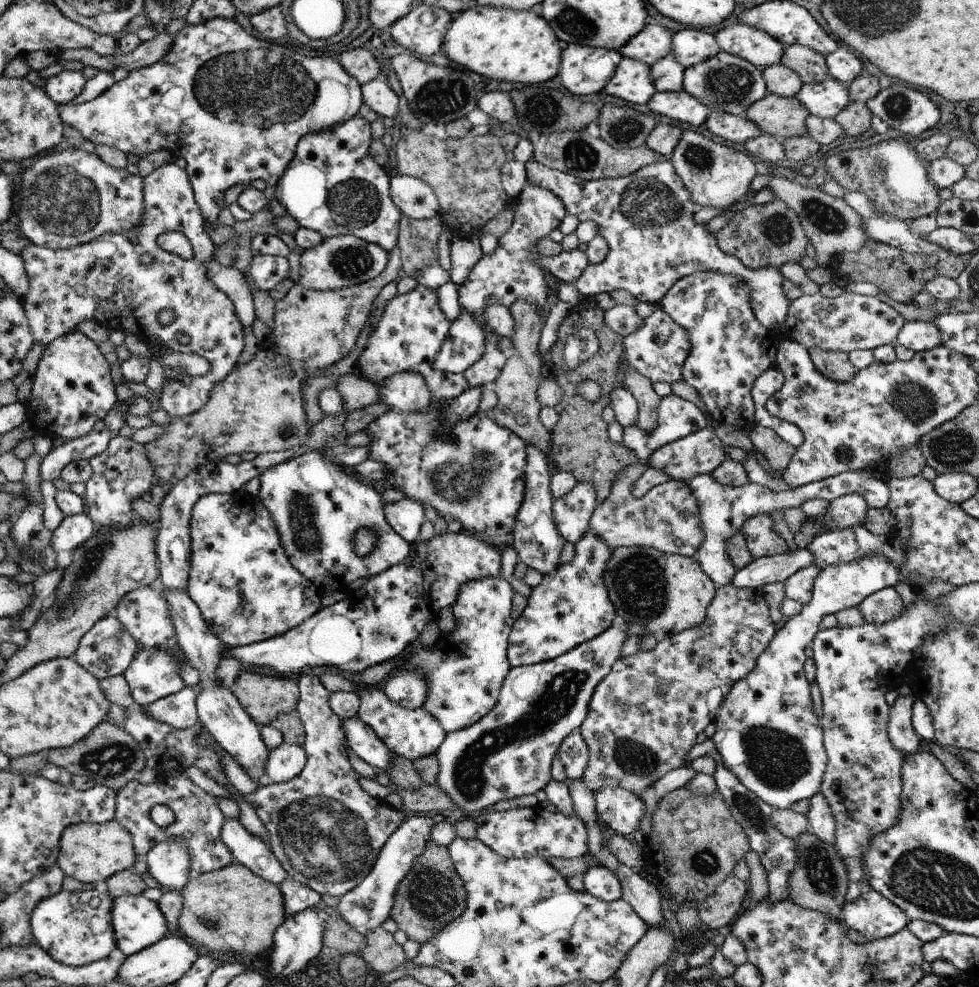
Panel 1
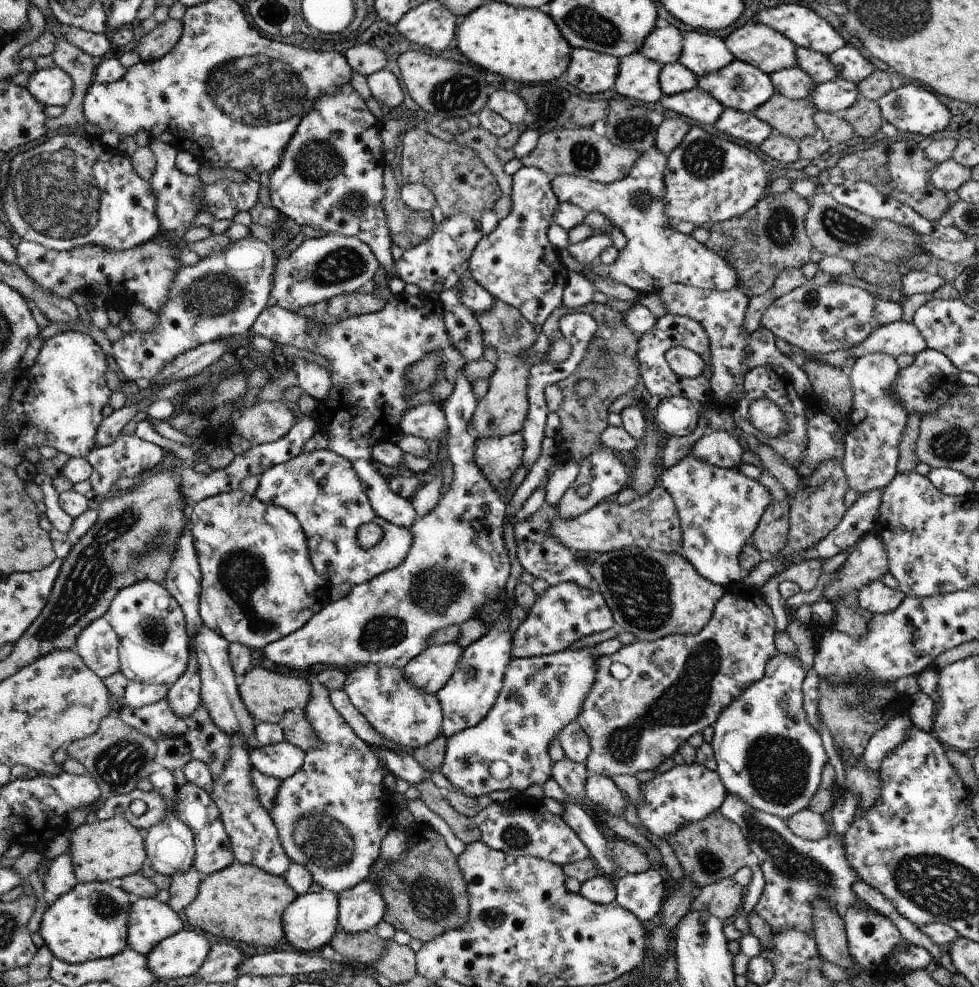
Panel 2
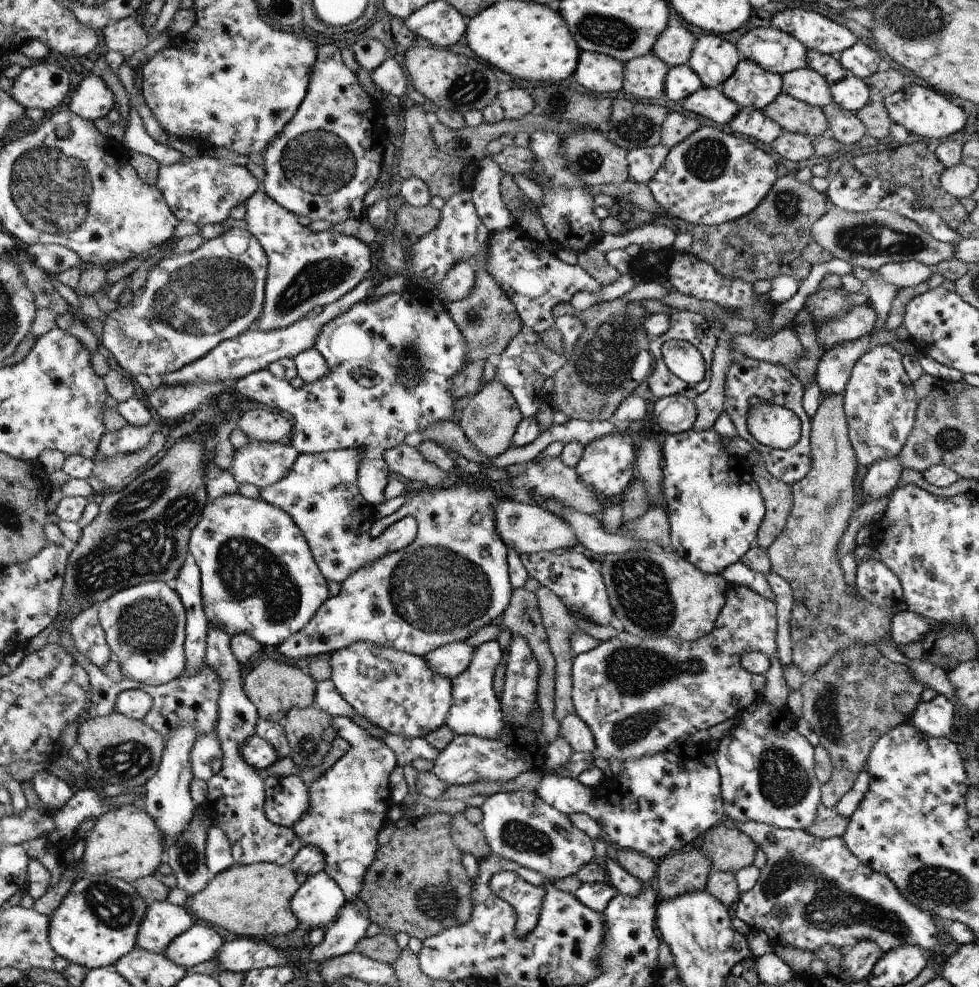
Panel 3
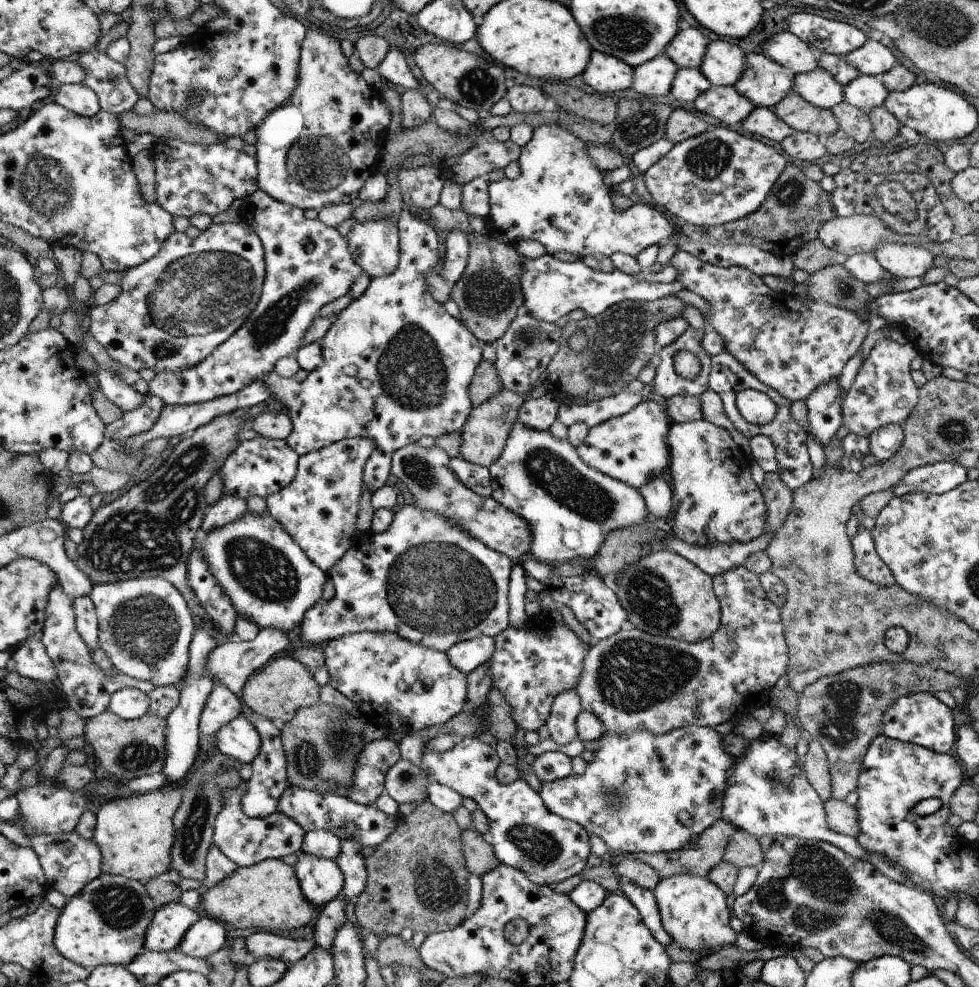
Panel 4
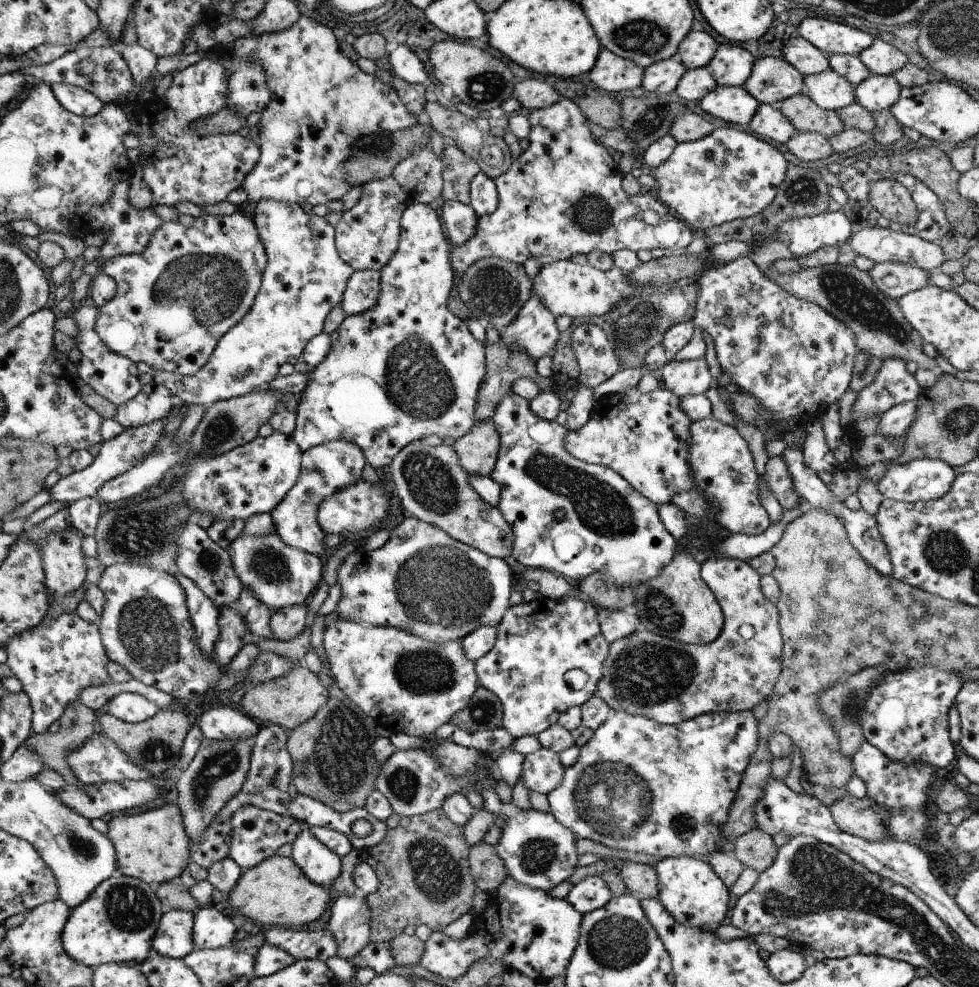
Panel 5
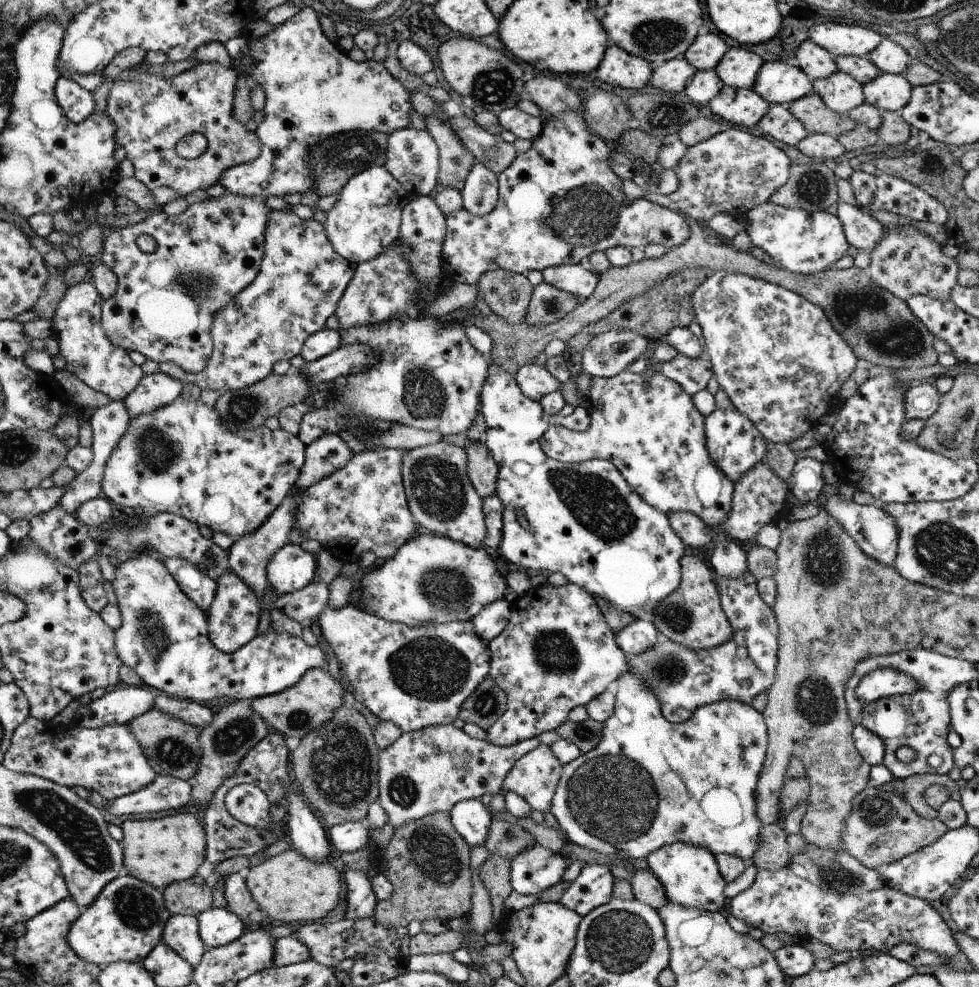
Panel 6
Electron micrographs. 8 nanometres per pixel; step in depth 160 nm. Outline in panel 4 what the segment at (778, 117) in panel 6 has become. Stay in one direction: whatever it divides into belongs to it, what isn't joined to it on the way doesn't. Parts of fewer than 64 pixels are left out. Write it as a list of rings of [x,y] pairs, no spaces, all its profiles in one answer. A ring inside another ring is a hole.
[[[756,107],[752,114],[741,123],[742,128],[749,135],[754,134],[754,136],[779,143],[794,132],[788,124],[776,116],[773,109],[766,107]]]

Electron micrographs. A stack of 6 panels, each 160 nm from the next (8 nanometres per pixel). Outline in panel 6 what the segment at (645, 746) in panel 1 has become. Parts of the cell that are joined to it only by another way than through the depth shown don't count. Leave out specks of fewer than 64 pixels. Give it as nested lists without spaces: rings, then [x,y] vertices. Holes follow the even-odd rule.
[[[748,570],[741,577],[718,577],[723,608],[734,628],[733,638],[720,647],[693,649],[661,635],[653,647],[627,656],[627,672],[639,677],[660,698],[666,720],[681,723],[701,706],[721,700],[751,705],[775,681],[779,626],[773,611],[757,589],[757,579]]]

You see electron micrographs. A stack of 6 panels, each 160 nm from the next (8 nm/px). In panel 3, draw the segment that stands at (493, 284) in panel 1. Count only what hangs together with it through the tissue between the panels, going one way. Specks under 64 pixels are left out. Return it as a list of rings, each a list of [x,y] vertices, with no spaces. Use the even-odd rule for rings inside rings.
[[[518,223],[490,234],[486,246],[489,249],[485,268],[514,303],[523,326],[532,332],[541,333],[554,326],[556,319],[552,315],[552,308],[556,304],[570,302],[576,292],[594,292],[603,287],[580,265],[568,264],[558,258],[556,247],[547,251],[542,243],[528,235]]]

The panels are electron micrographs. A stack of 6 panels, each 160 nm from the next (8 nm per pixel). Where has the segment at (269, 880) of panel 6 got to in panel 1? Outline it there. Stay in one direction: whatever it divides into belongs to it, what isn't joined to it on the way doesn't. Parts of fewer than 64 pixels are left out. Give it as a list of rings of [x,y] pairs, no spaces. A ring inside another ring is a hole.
[[[232,862],[228,867],[210,871],[190,879],[180,891],[183,896],[178,928],[191,944],[204,946],[209,952],[253,954],[255,957],[270,950],[276,940],[277,928],[285,922],[284,896],[280,886],[265,881],[243,864]]]

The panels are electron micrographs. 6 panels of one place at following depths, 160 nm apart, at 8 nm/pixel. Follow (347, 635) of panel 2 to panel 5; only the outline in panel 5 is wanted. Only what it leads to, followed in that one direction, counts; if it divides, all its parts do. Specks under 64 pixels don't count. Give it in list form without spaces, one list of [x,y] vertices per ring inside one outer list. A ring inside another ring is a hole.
[[[407,517],[401,524],[398,524],[390,532],[390,537],[386,543],[373,551],[359,551],[358,557],[354,554],[349,554],[344,558],[343,562],[337,569],[337,584],[341,588],[341,597],[335,611],[331,617],[332,619],[342,619],[345,621],[365,622],[366,624],[374,625],[375,627],[394,627],[404,629],[407,633],[412,633],[426,639],[427,641],[447,643],[460,641],[469,635],[471,632],[480,627],[497,627],[501,620],[505,618],[508,613],[508,598],[512,594],[512,576],[510,576],[510,567],[503,558],[490,558],[490,555],[476,550],[473,546],[464,544],[462,541],[457,541],[444,532],[438,525],[427,523],[426,521],[417,519],[416,517]]]

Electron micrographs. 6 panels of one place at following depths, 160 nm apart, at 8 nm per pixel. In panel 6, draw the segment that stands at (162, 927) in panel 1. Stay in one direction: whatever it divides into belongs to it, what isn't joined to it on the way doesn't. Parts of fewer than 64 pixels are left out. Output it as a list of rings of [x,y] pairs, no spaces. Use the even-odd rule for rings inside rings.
[[[174,915],[166,923],[162,941],[189,961],[194,970],[207,950],[199,932],[199,920],[192,915]]]

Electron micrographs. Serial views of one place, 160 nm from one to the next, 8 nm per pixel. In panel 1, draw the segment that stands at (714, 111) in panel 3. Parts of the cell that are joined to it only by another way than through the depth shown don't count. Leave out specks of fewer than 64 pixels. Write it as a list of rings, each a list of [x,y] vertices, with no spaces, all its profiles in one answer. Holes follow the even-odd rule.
[[[657,91],[647,104],[648,108],[670,120],[700,126],[707,122],[713,110],[686,91]]]

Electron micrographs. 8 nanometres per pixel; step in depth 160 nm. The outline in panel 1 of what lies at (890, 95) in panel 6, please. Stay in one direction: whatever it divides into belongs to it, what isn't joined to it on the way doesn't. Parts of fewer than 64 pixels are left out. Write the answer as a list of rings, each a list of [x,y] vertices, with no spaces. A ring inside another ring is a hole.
[[[832,77],[819,83],[806,83],[795,94],[810,115],[832,119],[851,102],[848,84],[842,84]]]

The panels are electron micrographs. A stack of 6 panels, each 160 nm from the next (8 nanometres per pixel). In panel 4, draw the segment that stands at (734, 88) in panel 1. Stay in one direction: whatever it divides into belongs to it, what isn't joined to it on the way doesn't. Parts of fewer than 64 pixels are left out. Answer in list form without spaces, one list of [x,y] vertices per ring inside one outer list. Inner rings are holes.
[[[748,53],[744,72],[733,87],[754,106],[772,109],[792,92],[795,76],[764,53]]]

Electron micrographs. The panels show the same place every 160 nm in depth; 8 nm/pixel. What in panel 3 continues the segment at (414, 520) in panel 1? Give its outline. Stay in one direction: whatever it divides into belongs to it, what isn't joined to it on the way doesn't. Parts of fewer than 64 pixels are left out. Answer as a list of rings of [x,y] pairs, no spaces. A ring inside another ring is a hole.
[[[409,287],[379,299],[368,296],[320,329],[314,348],[329,364],[328,375],[294,389],[287,380],[262,369],[239,378],[233,383],[233,389],[276,411],[290,412],[295,427],[284,442],[297,448],[300,454],[363,449],[365,458],[358,470],[357,484],[361,495],[375,507],[386,501],[384,489],[390,477],[384,456],[389,448],[403,443],[411,432],[423,432],[426,427],[444,423],[452,416],[452,402],[456,398],[449,391],[449,382],[468,364],[464,362],[468,350],[464,334],[453,317],[448,316],[446,307],[432,291],[410,292]]]

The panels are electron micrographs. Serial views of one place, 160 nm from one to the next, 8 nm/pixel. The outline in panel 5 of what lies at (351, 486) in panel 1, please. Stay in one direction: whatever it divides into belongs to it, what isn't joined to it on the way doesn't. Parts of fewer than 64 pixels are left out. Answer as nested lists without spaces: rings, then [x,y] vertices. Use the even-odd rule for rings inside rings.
[[[344,439],[322,443],[305,451],[301,460],[301,476],[296,486],[268,513],[278,536],[291,547],[327,558],[330,550],[324,545],[326,534],[317,520],[317,512],[326,499],[362,480],[361,474],[365,464],[365,453],[362,449]]]

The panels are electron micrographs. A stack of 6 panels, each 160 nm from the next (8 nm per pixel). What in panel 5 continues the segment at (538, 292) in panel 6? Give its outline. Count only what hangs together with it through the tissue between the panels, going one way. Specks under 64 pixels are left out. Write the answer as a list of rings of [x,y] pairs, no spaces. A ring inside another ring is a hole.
[[[533,288],[530,298],[500,335],[507,349],[521,349],[534,364],[555,348],[558,338],[556,317],[542,304]]]

